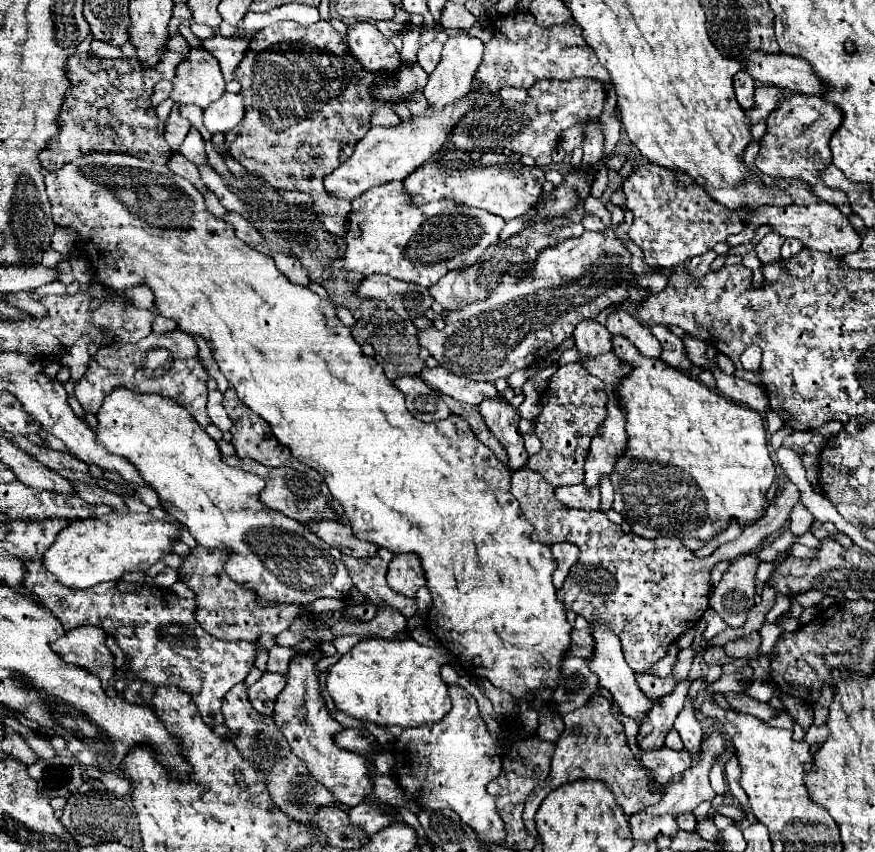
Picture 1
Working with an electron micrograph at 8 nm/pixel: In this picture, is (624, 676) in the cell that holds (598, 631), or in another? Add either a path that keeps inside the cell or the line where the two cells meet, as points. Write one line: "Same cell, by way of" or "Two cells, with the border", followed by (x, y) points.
Same cell, by way of (617, 666)

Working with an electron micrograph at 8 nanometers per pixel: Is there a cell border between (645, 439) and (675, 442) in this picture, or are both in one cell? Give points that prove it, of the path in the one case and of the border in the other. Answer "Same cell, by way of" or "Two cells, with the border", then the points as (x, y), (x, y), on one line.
Same cell, by way of (644, 436), (665, 442)

